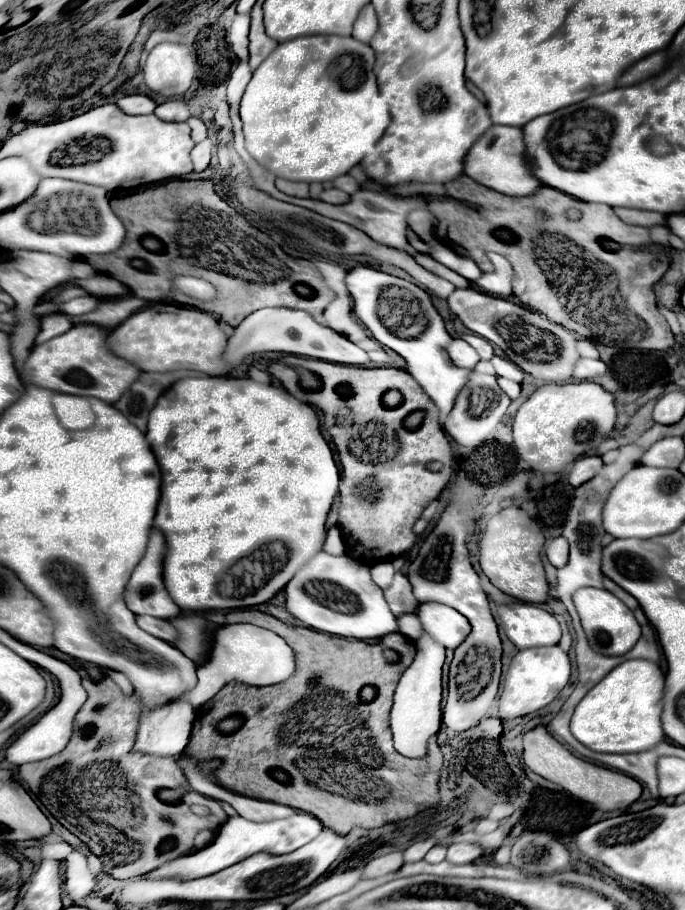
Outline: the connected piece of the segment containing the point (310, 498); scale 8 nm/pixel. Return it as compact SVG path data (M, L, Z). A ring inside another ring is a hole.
M229 377L181 379L159 397L151 411L147 441L151 443L163 473L161 499L153 525L165 535L167 543L163 567L165 587L183 611L221 611L265 603L289 583L305 561L323 549L325 519L339 491L339 471L333 453L319 431L317 413L307 403L289 395L283 387ZM271 541L283 541L287 549L291 549L287 579L273 579L251 597L221 597L217 593L219 563L229 559L237 561Z

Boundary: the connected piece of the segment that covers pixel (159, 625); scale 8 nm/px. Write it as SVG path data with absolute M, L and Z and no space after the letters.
M143 615L143 617L137 617L137 625L139 625L143 631L147 631L147 633L151 633L153 637L159 637L159 639L163 639L163 641L167 641L167 643L173 643L175 637L177 637L177 631L175 631L175 629L171 627L171 623L165 621L165 619L157 619L157 617Z

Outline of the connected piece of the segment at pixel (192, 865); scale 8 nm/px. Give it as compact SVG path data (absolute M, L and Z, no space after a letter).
M297 813L289 819L277 819L277 821L265 821L265 823L253 823L247 821L243 817L231 817L219 831L215 841L211 841L207 847L183 855L171 863L165 863L163 867L147 873L147 877L179 877L179 879L197 879L197 877L205 877L211 873L217 873L229 865L235 865L255 853L271 853L271 855L285 855L291 853L299 847L303 847L305 843L309 843L313 837L317 837L321 833L323 825L309 813Z

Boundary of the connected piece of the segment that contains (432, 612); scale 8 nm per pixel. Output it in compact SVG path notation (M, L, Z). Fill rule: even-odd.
M421 603L417 617L423 629L445 649L457 649L471 631L469 621L443 603Z

